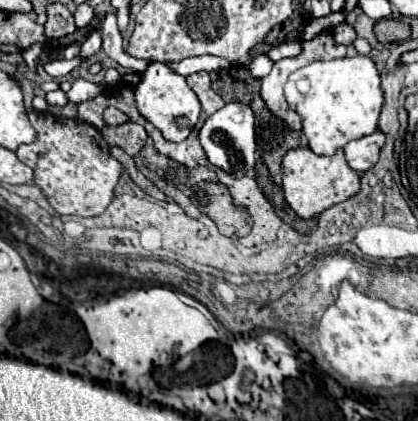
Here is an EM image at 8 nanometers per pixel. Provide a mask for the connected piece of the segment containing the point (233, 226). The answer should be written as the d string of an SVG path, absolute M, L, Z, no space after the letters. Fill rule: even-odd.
M199 182L191 188L189 198L217 224L223 236L239 238L249 234L253 220L245 214L245 210L241 210L241 206L233 206L233 198L229 198L229 190L225 190L223 184Z

